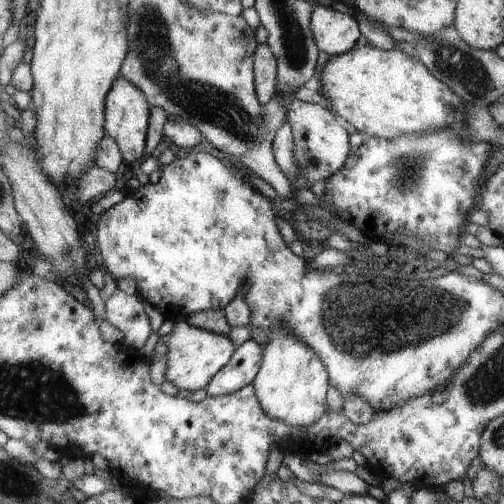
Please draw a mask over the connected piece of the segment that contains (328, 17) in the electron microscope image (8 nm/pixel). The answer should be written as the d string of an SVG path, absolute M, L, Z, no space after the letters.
M340 5L316 6L311 28L319 50L331 56L341 56L363 42L358 18Z

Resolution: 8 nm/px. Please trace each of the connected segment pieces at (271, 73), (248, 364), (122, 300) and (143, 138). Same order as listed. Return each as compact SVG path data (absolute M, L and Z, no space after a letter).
M260 44L254 56L254 73L256 76L257 96L264 106L269 104L277 95L277 84L279 84L278 60L273 54L269 44Z
M255 340L239 345L229 364L222 368L207 385L208 396L225 396L255 382L261 372L264 348Z
M112 276L112 282L115 287L114 292L107 297L104 310L107 311L107 321L118 328L125 336L124 342L133 351L143 348L147 344L147 338L151 336L151 320L145 312L145 304L137 298L136 295L126 294L120 290L117 285L117 278Z
M120 76L115 80L112 91L107 95L105 113L105 132L117 140L121 152L127 162L137 162L137 160L147 157L146 144L148 143L148 132L151 118L151 104L147 96L137 88L133 82Z

